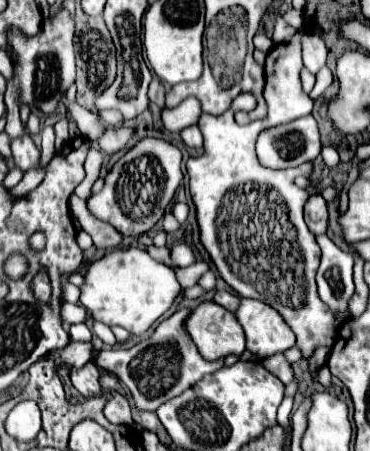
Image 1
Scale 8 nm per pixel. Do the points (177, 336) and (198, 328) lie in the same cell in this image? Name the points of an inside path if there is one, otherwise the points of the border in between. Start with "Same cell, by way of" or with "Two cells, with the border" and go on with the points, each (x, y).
Two cells, with the border (192, 308), (191, 316), (186, 320), (185, 327), (191, 339), (197, 345), (199, 353), (207, 361), (216, 361), (217, 359), (224, 358)

